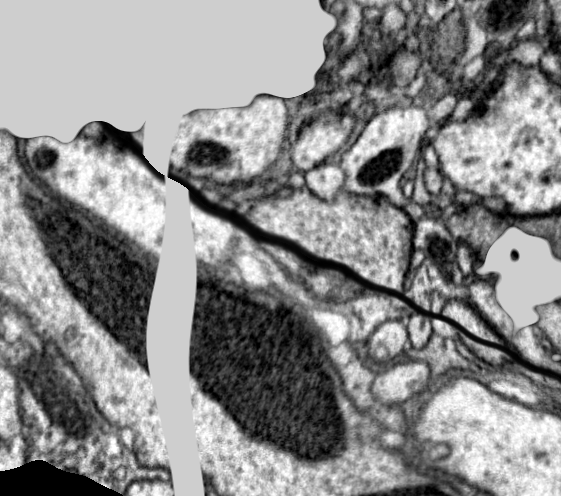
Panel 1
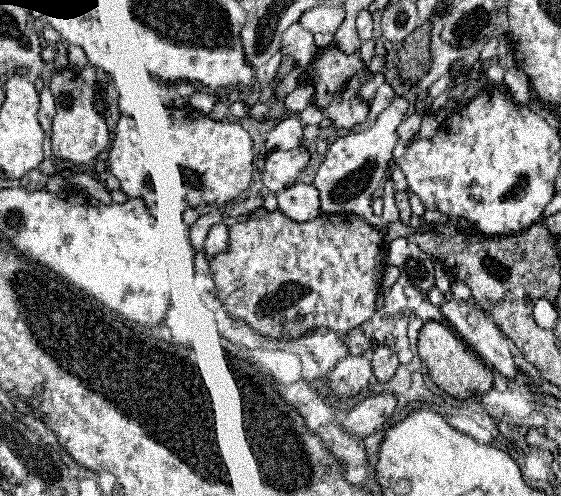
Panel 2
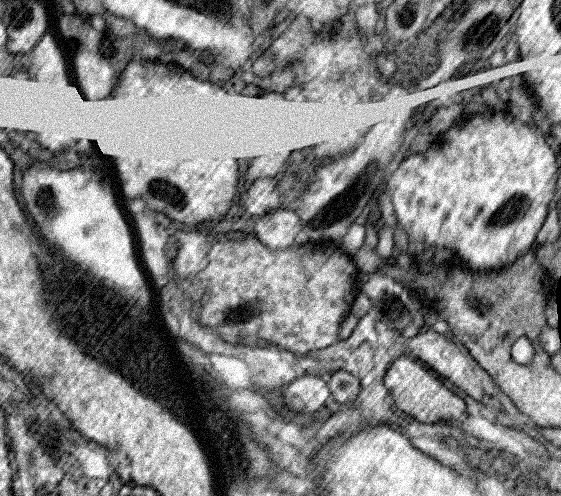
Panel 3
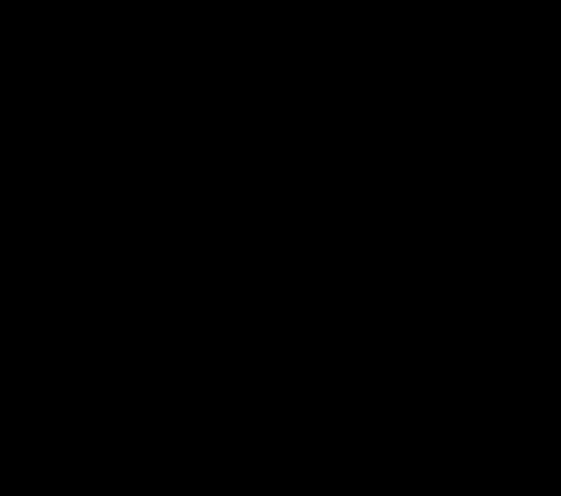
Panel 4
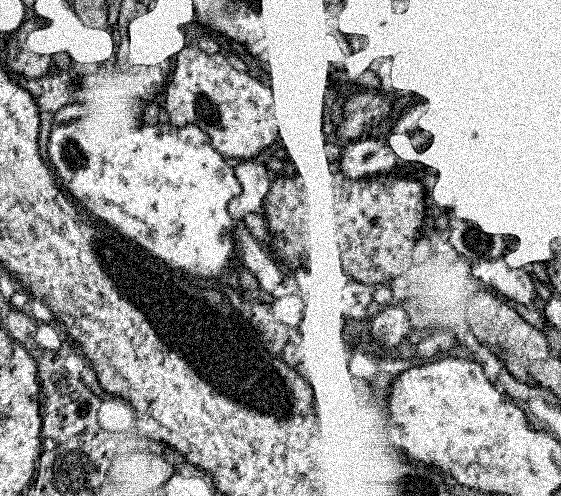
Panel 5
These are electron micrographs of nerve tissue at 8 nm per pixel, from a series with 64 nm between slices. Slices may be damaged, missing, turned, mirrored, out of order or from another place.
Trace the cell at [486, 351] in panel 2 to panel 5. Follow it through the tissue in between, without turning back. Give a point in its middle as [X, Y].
[506, 275]

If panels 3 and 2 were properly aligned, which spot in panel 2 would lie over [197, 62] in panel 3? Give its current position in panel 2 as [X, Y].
[213, 103]

